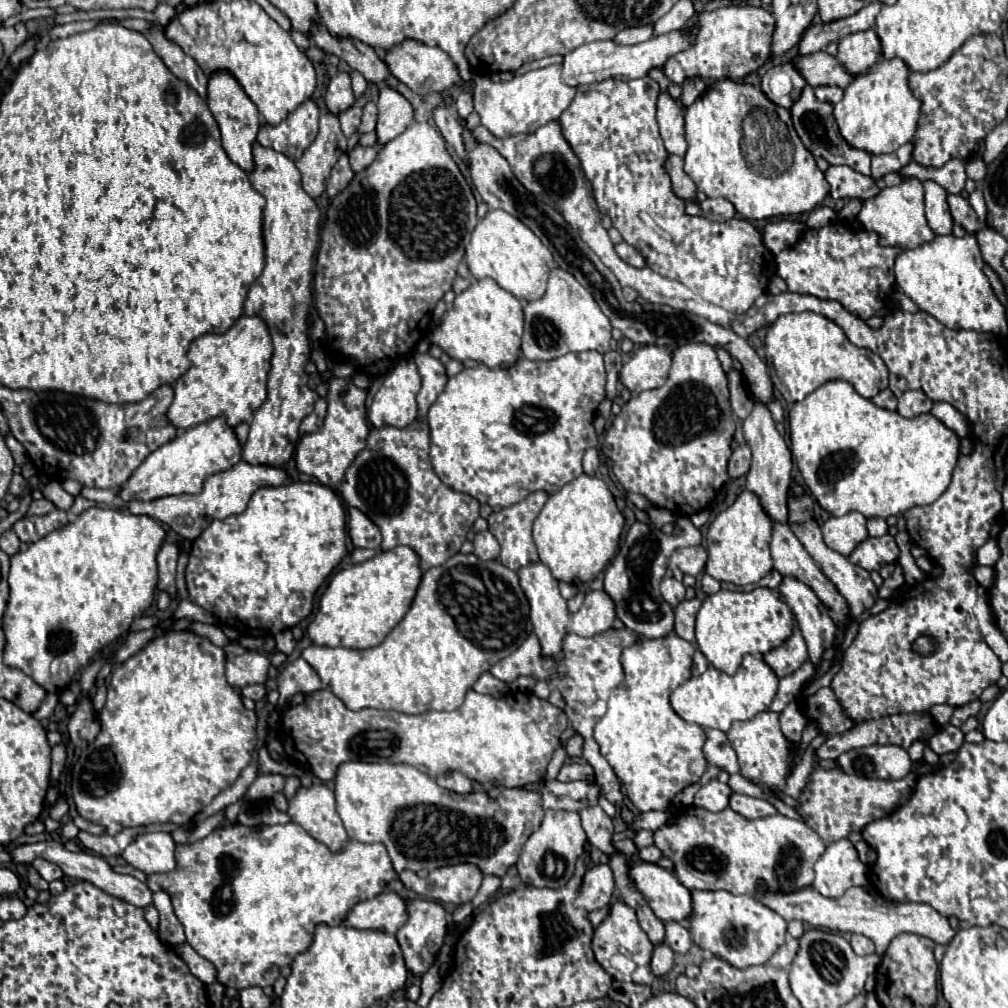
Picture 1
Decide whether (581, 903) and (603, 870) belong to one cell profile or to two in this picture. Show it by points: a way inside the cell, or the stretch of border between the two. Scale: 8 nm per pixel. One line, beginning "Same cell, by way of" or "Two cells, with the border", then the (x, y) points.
Same cell, by way of (597, 888)

